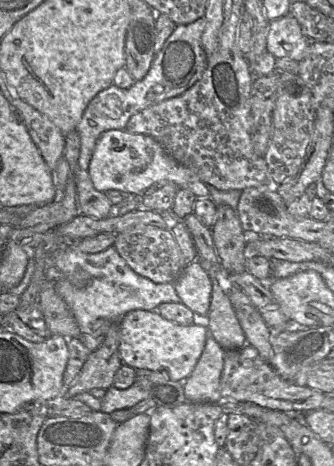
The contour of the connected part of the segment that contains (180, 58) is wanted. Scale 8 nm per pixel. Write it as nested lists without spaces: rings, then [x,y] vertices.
[[[205,17],[187,25],[177,25],[160,52],[156,54],[150,70],[142,80],[135,82],[129,89],[112,85],[91,100],[76,129],[81,141],[80,169],[86,171],[89,169],[96,144],[104,132],[126,129],[133,115],[167,99],[182,95],[202,78],[208,62],[201,41],[205,27]]]

